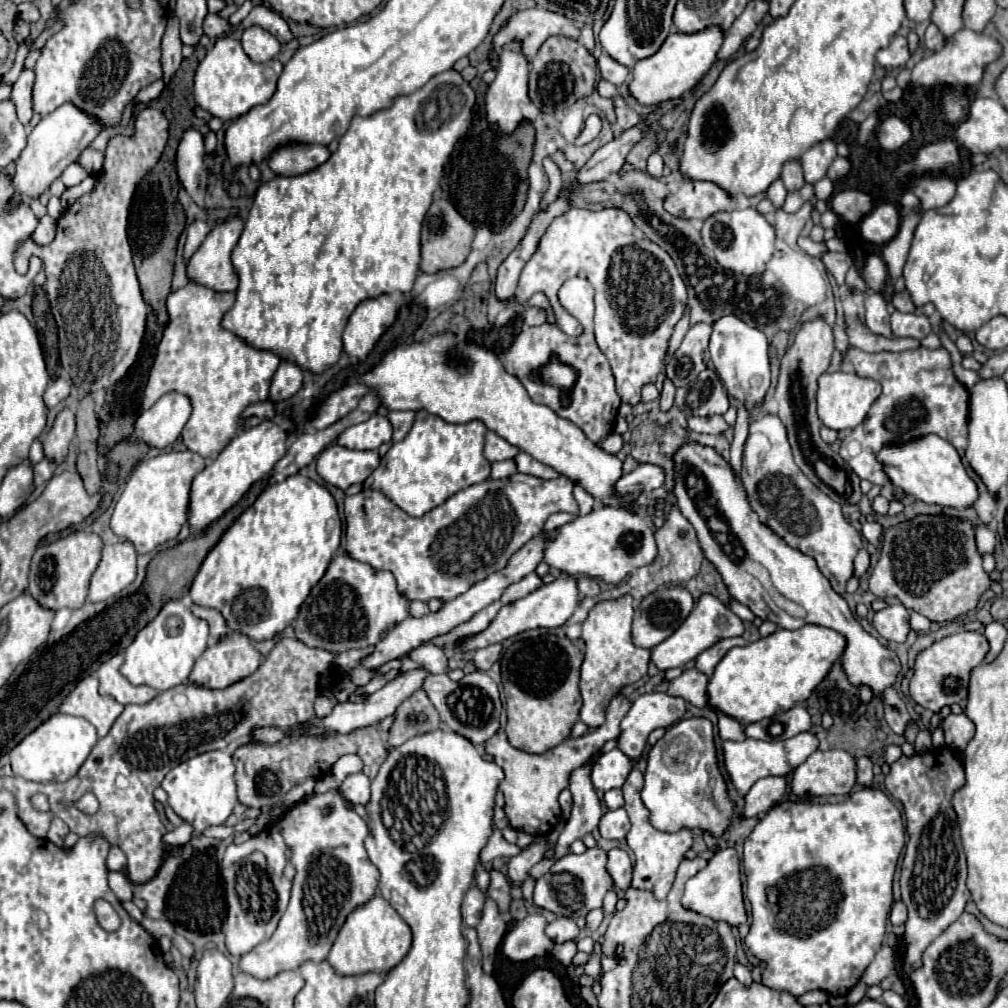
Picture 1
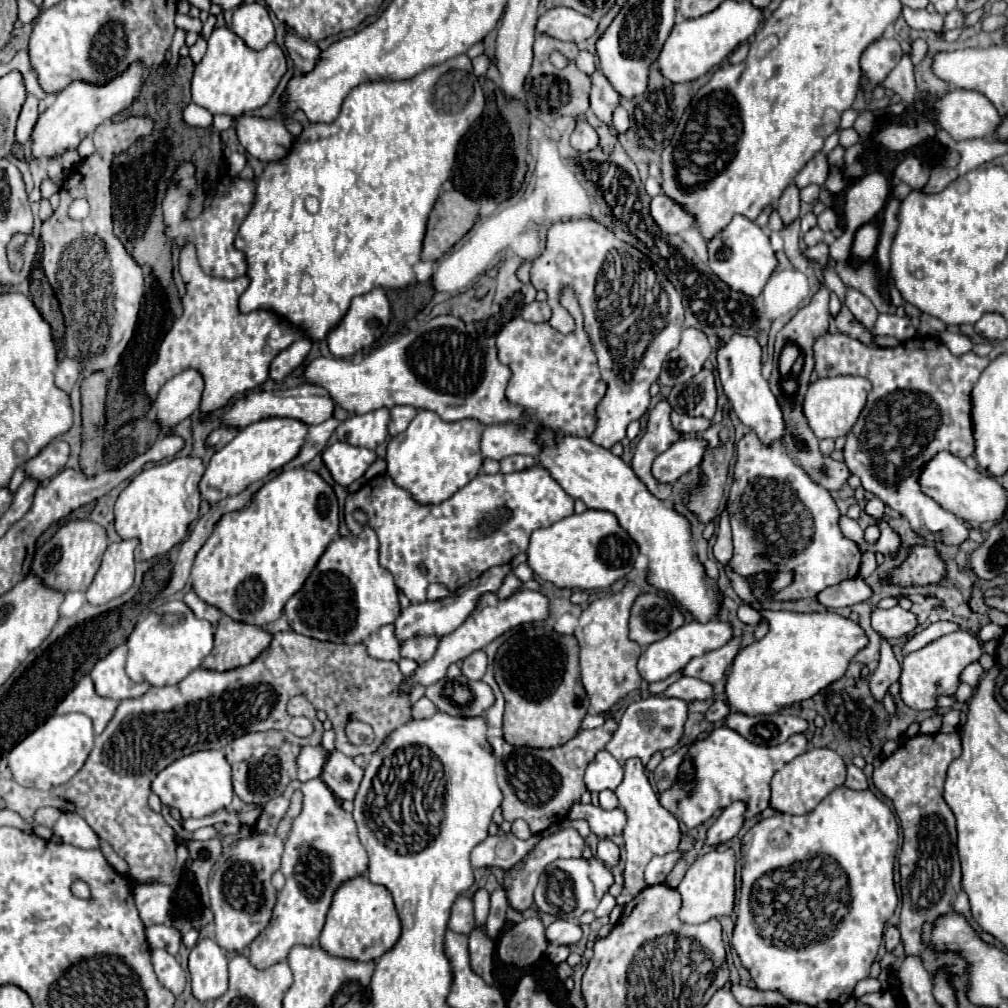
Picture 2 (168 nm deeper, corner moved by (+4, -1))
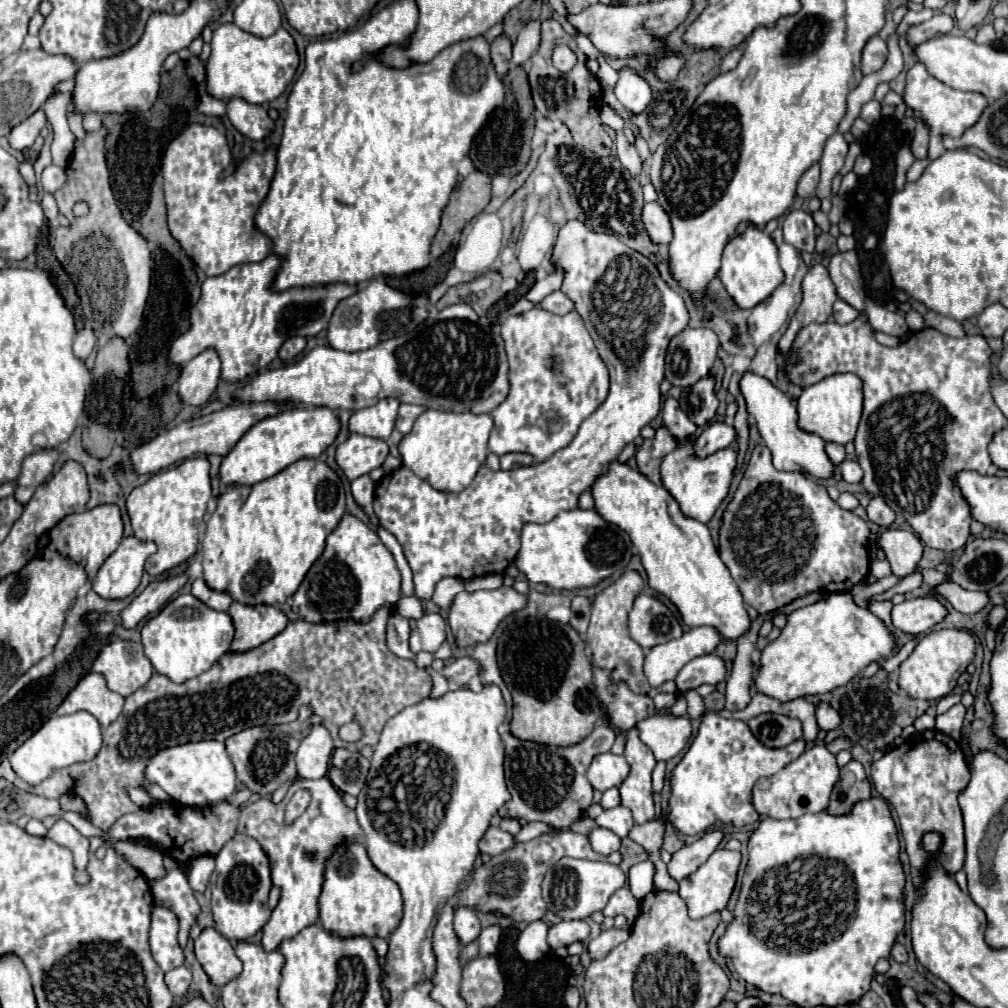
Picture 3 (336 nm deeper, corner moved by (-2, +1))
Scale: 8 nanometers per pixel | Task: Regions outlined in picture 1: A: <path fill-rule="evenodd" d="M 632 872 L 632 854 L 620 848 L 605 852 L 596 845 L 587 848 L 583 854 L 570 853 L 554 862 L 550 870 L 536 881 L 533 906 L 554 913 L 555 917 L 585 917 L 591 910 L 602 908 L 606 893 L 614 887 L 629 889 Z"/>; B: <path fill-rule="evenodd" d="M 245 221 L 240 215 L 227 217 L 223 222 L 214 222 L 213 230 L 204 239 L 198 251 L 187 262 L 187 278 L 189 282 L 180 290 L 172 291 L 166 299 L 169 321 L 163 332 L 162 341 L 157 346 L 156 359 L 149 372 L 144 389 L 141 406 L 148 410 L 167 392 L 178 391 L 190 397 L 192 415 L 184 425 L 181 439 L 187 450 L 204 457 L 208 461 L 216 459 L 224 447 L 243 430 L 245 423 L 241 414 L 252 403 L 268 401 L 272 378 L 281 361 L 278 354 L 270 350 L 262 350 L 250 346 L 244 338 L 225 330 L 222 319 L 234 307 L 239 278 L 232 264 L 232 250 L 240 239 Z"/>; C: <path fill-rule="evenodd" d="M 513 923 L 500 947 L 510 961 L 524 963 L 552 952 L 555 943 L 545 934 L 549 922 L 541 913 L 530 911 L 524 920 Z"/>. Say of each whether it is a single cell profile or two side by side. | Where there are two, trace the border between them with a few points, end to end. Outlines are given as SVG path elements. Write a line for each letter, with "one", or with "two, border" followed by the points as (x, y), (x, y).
A: two, border (607, 852), (605, 870), (615, 886)
B: two, border (189, 281), (197, 281), (217, 291), (234, 291)
C: one

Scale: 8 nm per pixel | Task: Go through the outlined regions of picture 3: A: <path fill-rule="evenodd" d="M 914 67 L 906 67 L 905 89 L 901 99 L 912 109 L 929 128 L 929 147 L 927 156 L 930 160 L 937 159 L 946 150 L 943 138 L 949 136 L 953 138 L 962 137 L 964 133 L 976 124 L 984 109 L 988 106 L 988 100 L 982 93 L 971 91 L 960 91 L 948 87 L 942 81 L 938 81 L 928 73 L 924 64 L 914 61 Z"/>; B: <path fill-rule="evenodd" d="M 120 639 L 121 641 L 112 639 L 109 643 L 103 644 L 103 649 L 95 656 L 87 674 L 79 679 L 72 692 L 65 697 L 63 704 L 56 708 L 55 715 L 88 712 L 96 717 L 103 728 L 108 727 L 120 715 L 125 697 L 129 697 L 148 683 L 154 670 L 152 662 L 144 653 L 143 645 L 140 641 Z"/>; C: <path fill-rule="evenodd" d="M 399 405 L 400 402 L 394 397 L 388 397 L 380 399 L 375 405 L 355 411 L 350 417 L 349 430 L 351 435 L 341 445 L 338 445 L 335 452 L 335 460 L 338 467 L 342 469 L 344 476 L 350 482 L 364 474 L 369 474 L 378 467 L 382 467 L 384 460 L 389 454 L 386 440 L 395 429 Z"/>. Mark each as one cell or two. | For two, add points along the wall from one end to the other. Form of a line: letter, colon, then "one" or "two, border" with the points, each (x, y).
A: one
B: two, border (89, 670), (98, 672), (104, 678), (109, 688), (124, 697)
C: two, border (351, 433), (357, 432), (385, 440)

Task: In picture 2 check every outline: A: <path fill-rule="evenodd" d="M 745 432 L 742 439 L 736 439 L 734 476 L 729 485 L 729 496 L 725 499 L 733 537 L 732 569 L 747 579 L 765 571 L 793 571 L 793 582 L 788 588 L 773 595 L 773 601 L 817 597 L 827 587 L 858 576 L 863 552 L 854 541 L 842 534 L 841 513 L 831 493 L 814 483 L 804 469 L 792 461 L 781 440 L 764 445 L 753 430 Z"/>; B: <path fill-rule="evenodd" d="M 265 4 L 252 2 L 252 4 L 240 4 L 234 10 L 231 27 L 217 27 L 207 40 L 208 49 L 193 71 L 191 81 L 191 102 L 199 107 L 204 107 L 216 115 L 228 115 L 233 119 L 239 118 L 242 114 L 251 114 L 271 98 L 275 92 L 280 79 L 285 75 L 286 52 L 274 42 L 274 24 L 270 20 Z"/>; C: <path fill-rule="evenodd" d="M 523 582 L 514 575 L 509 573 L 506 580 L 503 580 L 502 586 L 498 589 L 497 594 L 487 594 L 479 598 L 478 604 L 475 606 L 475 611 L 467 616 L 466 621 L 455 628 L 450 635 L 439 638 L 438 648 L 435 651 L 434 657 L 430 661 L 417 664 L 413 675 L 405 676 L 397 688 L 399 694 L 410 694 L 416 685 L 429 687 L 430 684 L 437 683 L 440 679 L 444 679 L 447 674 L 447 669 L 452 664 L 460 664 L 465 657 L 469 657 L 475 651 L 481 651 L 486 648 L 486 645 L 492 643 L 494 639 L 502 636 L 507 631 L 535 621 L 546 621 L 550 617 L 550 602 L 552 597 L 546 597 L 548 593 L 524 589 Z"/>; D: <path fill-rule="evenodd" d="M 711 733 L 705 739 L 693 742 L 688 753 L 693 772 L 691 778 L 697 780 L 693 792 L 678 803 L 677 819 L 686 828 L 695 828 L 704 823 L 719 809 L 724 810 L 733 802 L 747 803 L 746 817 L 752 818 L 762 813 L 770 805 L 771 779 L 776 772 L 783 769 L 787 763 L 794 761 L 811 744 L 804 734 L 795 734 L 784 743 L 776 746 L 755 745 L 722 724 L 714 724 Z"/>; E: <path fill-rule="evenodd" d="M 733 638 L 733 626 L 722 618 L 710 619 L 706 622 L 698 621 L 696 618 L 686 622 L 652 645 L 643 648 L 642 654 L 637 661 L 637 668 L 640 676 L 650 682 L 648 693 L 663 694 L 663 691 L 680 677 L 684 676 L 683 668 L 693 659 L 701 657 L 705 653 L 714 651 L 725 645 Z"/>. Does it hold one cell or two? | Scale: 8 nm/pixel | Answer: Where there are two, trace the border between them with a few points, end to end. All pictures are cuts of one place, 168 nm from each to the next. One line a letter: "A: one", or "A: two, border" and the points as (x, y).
A: one
B: two, border (230, 27), (248, 47), (254, 50), (261, 50), (270, 42), (273, 42)
C: two, border (523, 588), (502, 599), (497, 594)
D: one
E: two, border (682, 670), (675, 670), (660, 680), (650, 682)

